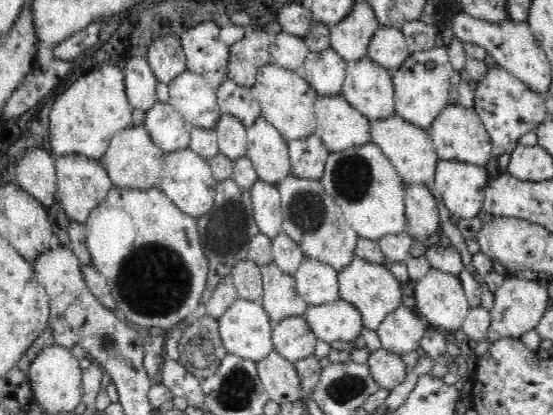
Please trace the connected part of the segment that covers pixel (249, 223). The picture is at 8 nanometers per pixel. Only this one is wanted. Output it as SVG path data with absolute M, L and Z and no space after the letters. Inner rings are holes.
M231 178L219 181L215 190L214 206L206 216L197 221L197 228L203 252L209 261L207 286L201 299L201 303L206 304L213 296L223 276L231 275L232 268L238 262L247 259L248 244L256 234L259 234L253 216L251 189L238 186L238 183Z

